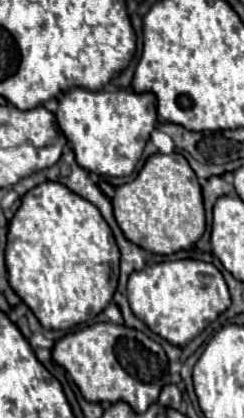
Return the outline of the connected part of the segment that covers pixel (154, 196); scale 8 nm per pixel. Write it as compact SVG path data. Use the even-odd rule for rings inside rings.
M153 154L133 182L115 190L113 208L123 236L153 254L175 254L191 248L205 232L205 208L195 172L181 154Z

